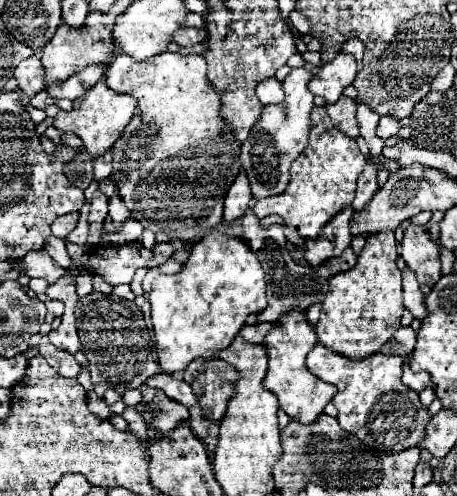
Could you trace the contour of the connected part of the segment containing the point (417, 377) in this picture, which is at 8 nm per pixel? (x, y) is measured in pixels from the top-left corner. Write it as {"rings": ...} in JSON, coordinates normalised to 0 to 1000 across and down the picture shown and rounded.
{"rings":[[[886,738],[886,746],[882,746],[882,774],[886,778],[895,778],[908,790],[921,790],[939,770],[943,770],[943,758],[934,750],[899,750],[895,738]]]}

